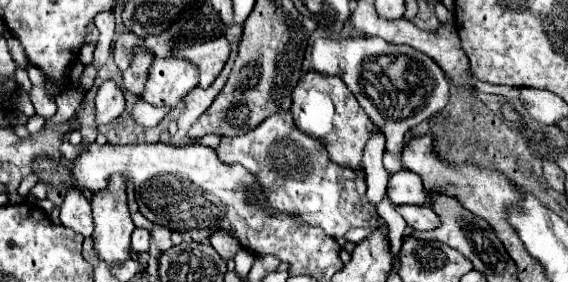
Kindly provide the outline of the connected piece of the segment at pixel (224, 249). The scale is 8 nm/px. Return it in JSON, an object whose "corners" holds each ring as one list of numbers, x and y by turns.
{"corners":[[214,232,208,242,212,244,212,248,214,248,224,260,234,258,234,254,240,250,238,240,236,240,230,232]]}

